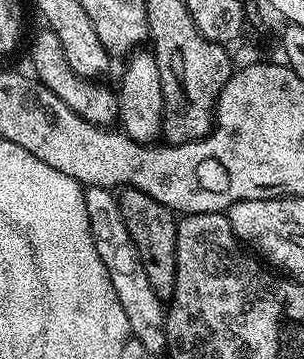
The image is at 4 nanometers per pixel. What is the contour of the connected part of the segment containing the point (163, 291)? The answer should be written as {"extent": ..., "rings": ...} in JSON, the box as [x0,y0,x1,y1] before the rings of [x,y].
{"extent":[117,187,178,301],"rings":[[[134,187],[120,188],[117,204],[123,213],[127,233],[131,233],[131,241],[135,241],[135,249],[139,249],[143,270],[147,272],[151,289],[155,289],[155,297],[159,297],[162,301],[172,299],[177,276],[178,216],[167,205],[155,201],[155,197],[147,197],[147,193],[143,193],[143,189]]]}

